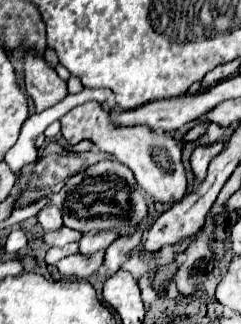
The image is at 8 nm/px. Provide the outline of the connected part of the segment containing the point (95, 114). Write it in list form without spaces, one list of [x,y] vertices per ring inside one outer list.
[[[86,102],[78,108],[72,108],[66,116],[60,118],[60,124],[60,134],[66,138],[68,144],[90,140],[98,150],[128,166],[134,172],[136,182],[154,200],[162,204],[172,204],[186,196],[186,174],[180,160],[180,146],[166,132],[154,132],[146,126],[116,126],[110,118],[110,112],[102,110],[98,102]]]

